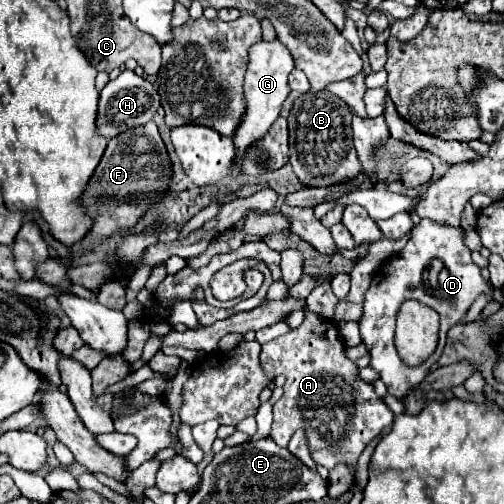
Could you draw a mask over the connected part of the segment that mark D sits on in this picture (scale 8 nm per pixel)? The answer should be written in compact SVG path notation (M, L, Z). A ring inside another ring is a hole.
M422 219L412 227L406 247L400 253L392 255L386 263L382 263L382 267L374 275L364 297L364 315L360 319L360 335L362 343L368 347L370 367L380 375L390 395L402 399L410 389L422 383L428 369L438 361L444 349L446 331L466 315L474 299L482 293L488 295L490 301L494 301L494 285L480 275L480 267L472 261L470 249L464 245L462 227L444 225L434 219ZM406 299L424 301L426 305L432 305L432 309L436 309L440 315L438 347L424 363L416 367L406 365L394 345L394 313Z

